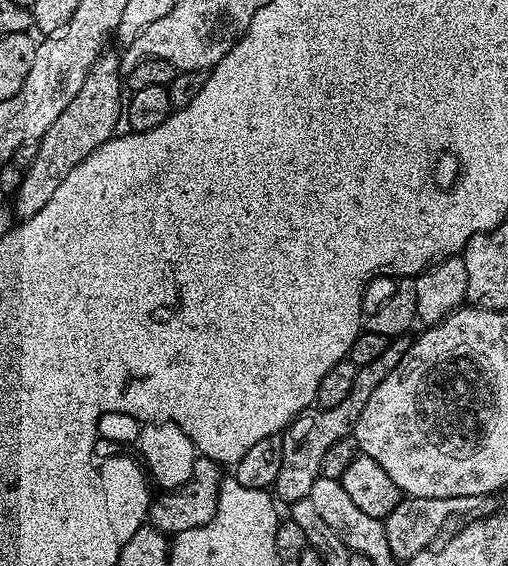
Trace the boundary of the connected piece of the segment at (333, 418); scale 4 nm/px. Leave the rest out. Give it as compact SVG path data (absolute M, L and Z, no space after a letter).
M407 337L390 340L385 353L381 353L377 361L356 370L353 389L349 389L349 397L345 397L341 405L305 410L286 427L282 432L281 470L277 473L277 481L273 488L274 498L280 504L290 505L310 496L313 485L321 477L319 474L321 461L325 461L325 453L329 450L329 445L352 434L356 421L361 417L361 409L365 409L373 389L377 389L377 385L381 385L381 381L385 381L385 377L389 377L389 373L393 373L393 369L401 365L401 357L405 357L411 345L412 340Z

